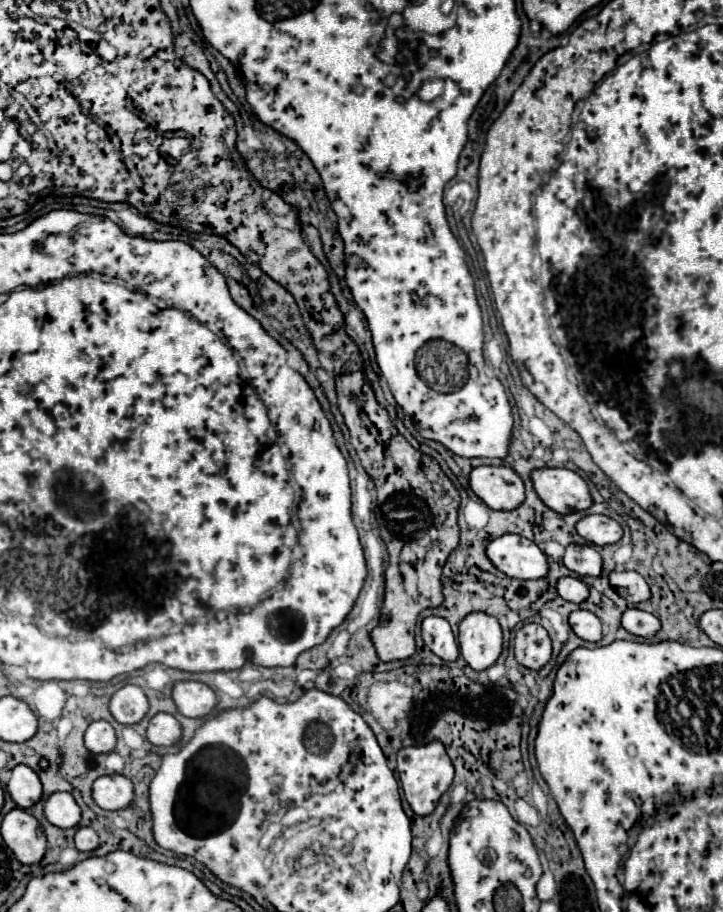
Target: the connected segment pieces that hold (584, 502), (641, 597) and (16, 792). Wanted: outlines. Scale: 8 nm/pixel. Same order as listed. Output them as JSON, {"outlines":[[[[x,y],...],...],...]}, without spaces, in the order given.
{"outlines":[[[[536,468],[530,478],[540,500],[554,512],[570,514],[592,504],[588,484],[568,468]]],[[[614,570],[614,572],[610,572],[608,582],[612,588],[616,588],[620,592],[622,598],[626,598],[632,604],[638,604],[638,602],[644,602],[650,598],[650,588],[638,572]]],[[[18,764],[12,768],[6,790],[20,808],[30,808],[42,796],[42,784],[40,784],[38,774],[30,766],[24,766],[24,764]]]]}

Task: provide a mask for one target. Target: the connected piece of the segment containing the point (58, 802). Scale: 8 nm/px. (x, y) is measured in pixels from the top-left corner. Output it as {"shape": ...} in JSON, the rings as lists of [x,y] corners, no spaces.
{"shape":[[[54,792],[44,804],[44,816],[58,828],[74,828],[80,822],[80,808],[70,792]]]}

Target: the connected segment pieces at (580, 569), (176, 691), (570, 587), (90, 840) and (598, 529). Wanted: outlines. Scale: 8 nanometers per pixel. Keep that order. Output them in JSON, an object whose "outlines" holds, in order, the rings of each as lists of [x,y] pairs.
{"outlines":[[[[570,544],[564,552],[564,566],[580,576],[598,576],[602,572],[602,558],[592,546]]],[[[186,680],[186,682],[174,684],[172,700],[180,714],[190,716],[190,718],[202,718],[214,708],[216,694],[210,686],[206,686],[202,682]]],[[[560,578],[560,582],[556,584],[556,590],[558,590],[558,596],[562,596],[568,602],[580,604],[582,600],[588,598],[588,586],[578,578]]],[[[78,828],[76,830],[76,836],[74,836],[74,842],[76,842],[76,848],[82,850],[82,852],[90,852],[98,846],[98,834],[92,830],[92,828]]],[[[590,514],[584,516],[578,524],[576,524],[576,532],[588,540],[594,542],[596,546],[604,546],[604,544],[614,544],[620,540],[622,536],[622,526],[602,514]]]]}

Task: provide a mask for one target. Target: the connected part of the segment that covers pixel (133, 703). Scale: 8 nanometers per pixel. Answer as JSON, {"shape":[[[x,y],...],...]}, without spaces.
{"shape":[[[126,684],[110,698],[110,714],[122,724],[136,724],[148,712],[148,700],[142,688]]]}

